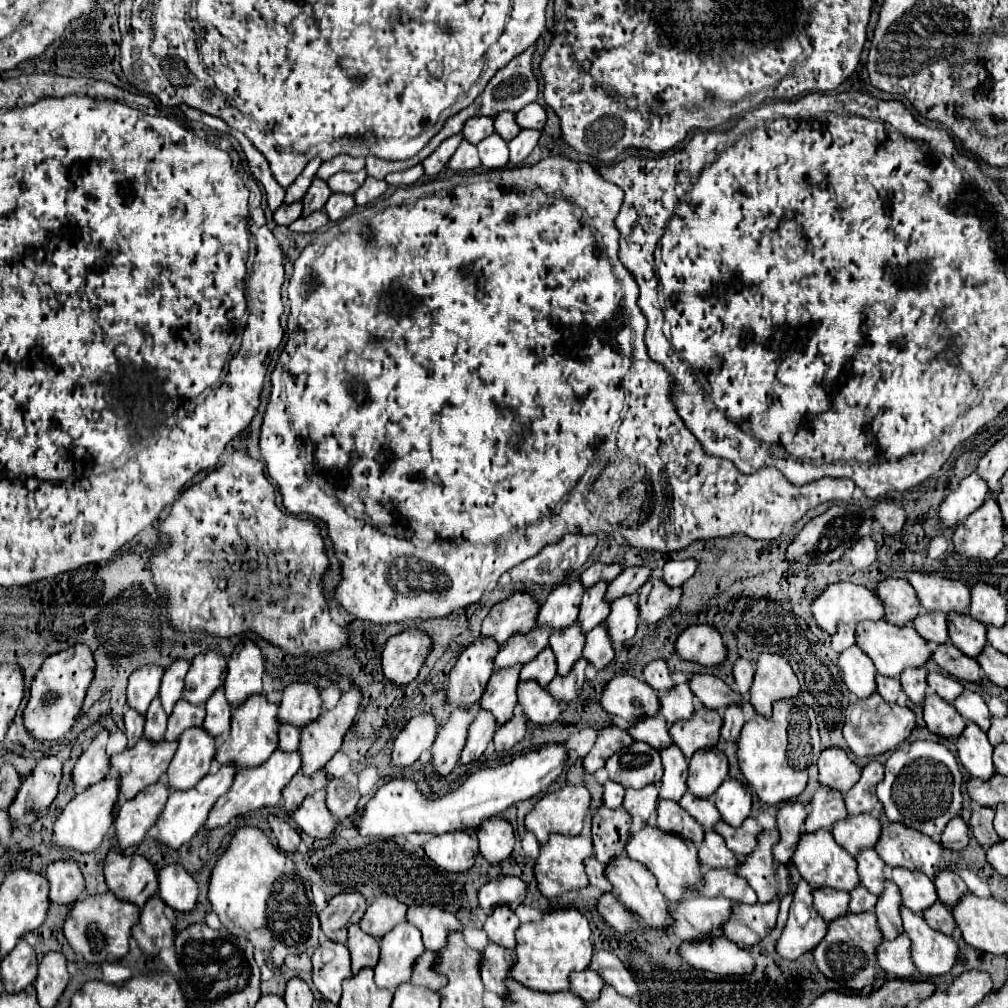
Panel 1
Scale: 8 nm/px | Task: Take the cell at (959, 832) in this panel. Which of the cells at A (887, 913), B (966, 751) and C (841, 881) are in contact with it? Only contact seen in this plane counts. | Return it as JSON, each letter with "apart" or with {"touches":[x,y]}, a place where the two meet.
{"A":"apart","B":"apart","C":"apart"}

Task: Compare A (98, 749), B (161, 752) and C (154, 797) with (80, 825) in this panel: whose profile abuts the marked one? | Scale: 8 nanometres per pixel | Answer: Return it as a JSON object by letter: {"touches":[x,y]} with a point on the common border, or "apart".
{"A":{"touches":[89,786]},"B":{"touches":[117,788]},"C":{"touches":[114,816]}}

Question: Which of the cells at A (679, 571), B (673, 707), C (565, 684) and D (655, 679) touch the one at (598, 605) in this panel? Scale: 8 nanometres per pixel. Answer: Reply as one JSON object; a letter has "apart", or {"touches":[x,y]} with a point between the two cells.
{"A":"apart","B":"apart","C":"apart","D":"apart"}

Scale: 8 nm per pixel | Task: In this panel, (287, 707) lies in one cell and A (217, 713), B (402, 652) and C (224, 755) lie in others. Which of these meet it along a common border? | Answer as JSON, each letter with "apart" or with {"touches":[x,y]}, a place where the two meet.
{"A":"apart","B":"apart","C":{"touches":[276,715]}}

